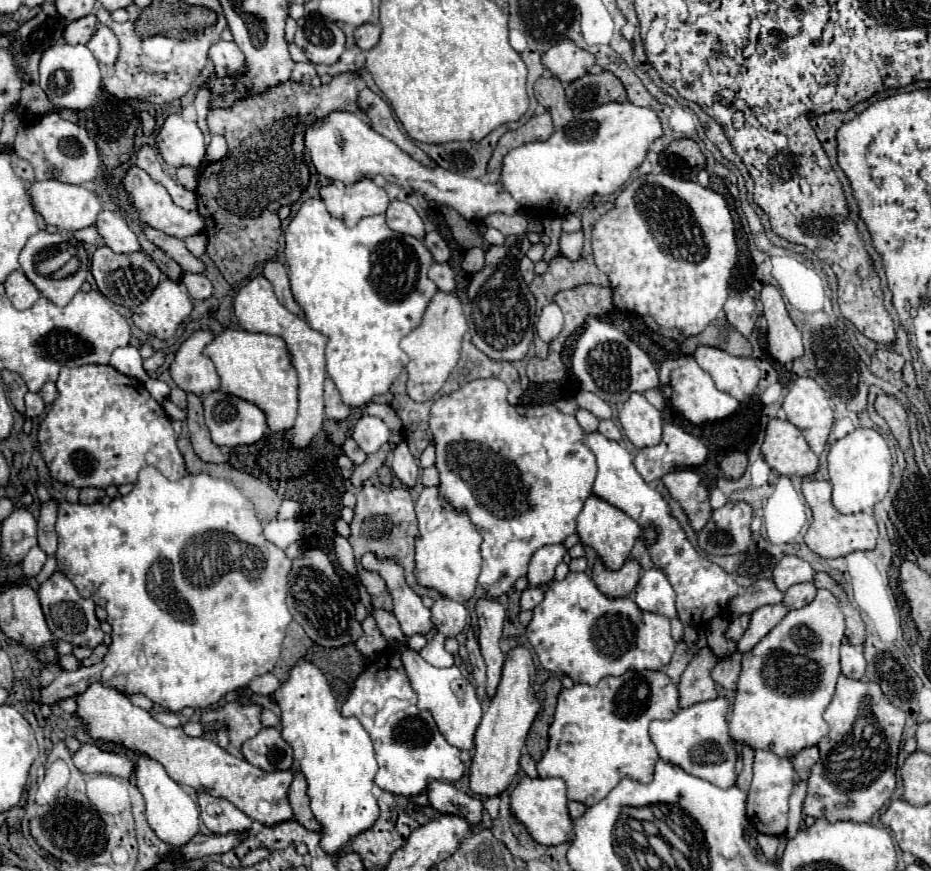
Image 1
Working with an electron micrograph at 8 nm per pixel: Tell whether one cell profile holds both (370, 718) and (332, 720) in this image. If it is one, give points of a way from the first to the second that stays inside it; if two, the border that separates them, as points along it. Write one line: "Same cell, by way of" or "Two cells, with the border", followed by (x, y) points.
Two cells, with the border (339, 705), (339, 710), (343, 717), (357, 718), (365, 728), (365, 731), (370, 735), (378, 763), (374, 784)

